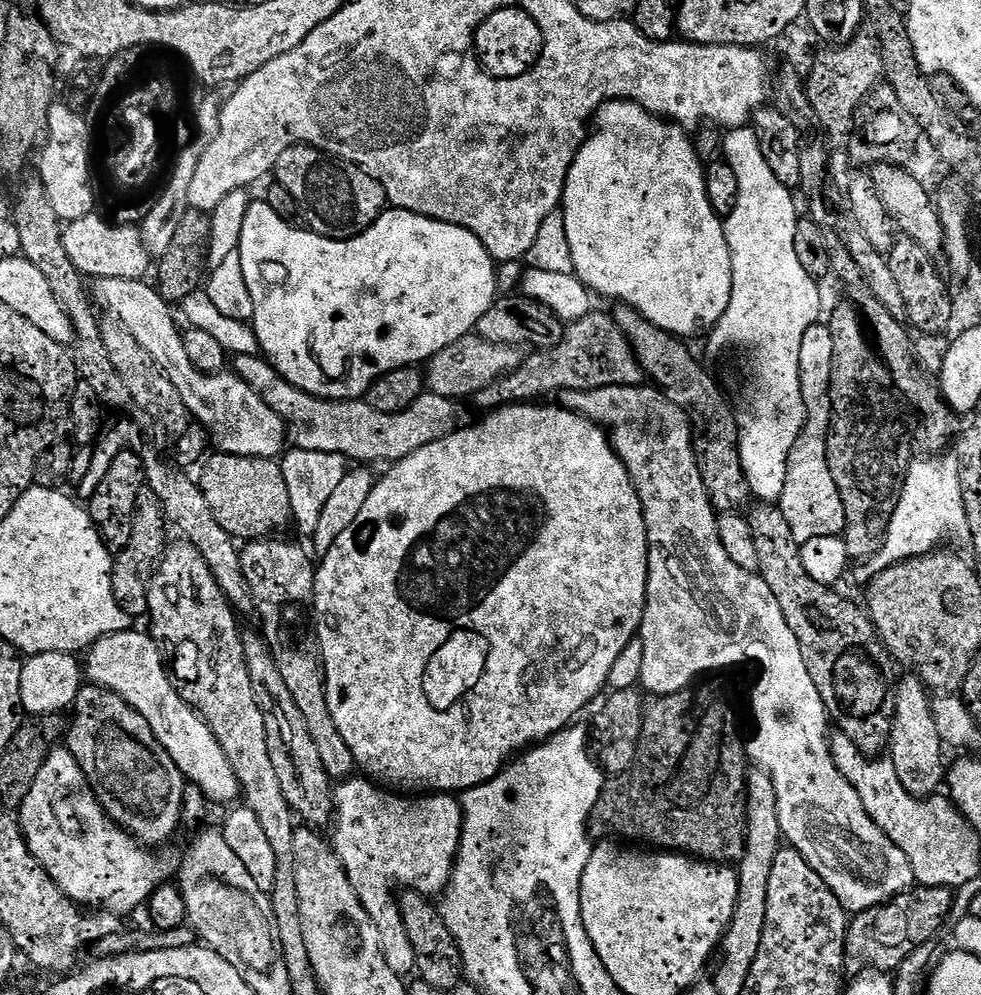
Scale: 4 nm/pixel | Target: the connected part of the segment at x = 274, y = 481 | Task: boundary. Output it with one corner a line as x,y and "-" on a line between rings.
216,452
207,457
201,470
202,474
198,476
198,483
203,490
203,497
209,503
211,512
215,515
215,520
227,533
231,534
233,539
244,542
265,539
277,533
274,531
291,523
290,494
287,493
286,478
282,475
281,466
277,459

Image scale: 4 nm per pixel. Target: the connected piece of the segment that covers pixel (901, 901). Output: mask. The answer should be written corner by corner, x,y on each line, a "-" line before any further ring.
913,886
907,892
900,892
881,904
875,904
855,913
848,925
848,937
844,947
845,969
852,974
859,974
865,970
891,973
893,970
899,969
903,960
911,952
918,950
918,946
939,937
939,932
948,924
948,915
952,912
955,897
955,891
946,886

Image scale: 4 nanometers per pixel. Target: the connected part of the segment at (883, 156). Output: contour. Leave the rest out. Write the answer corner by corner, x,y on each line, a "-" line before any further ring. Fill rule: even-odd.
887,82
877,84
876,89
862,101
854,128
858,135
851,141
852,156
860,166
907,165
909,163
907,160
916,152
916,143
921,143
922,140
920,127
914,122
914,118
910,118
910,114
898,99
898,94
894,94
894,90

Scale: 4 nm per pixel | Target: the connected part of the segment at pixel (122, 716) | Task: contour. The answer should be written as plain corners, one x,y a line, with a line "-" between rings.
93,683
81,687
72,714
72,720
70,716
70,723
66,728
66,746
72,751
89,780
99,789
104,811
125,832
136,837
145,846
160,846
163,840
170,839
175,834
176,827
181,827
182,824
186,781
174,758
166,754
154,730
150,730
150,722
146,722
146,718
142,718
142,714
138,714
138,710
131,708
116,692
99,688

